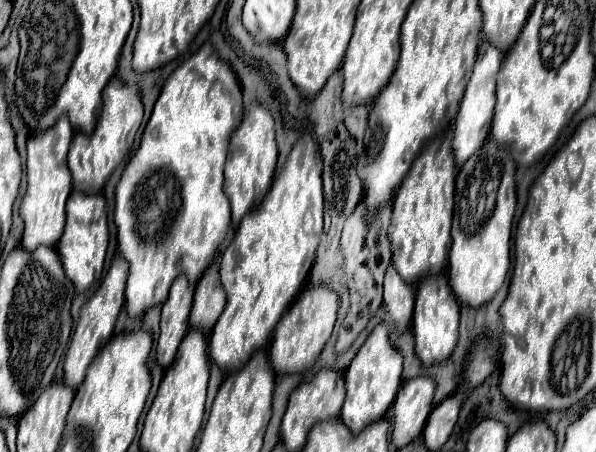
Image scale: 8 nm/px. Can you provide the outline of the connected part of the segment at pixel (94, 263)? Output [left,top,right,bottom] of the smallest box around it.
[58,192,108,292]

